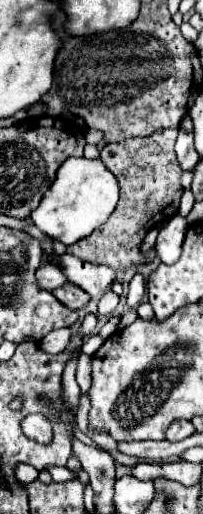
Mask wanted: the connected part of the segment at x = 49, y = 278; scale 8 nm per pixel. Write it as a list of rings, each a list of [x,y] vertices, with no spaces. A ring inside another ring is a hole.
[[[48,261],[42,263],[42,267],[38,269],[36,279],[38,279],[38,285],[42,289],[46,289],[46,291],[54,291],[54,289],[62,287],[68,281],[66,275],[62,273],[62,269],[58,265],[54,265],[54,263],[48,263]]]

